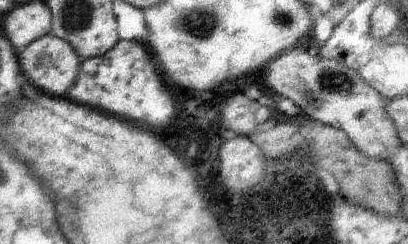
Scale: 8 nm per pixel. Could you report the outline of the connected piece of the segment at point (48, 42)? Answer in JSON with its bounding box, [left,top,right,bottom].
[17,34,81,98]

